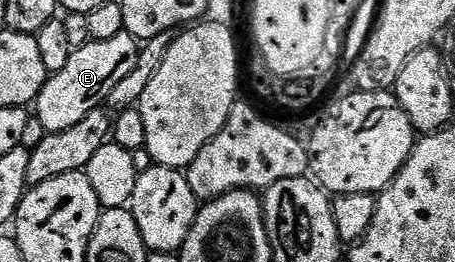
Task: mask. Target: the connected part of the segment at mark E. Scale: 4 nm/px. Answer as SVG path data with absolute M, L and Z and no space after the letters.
M123 30L111 41L94 39L87 45L76 48L73 56L63 65L63 69L52 72L46 79L43 89L35 100L35 118L43 121L46 132L71 129L71 125L79 125L87 113L102 106L108 100L109 94L137 67L142 44Z

